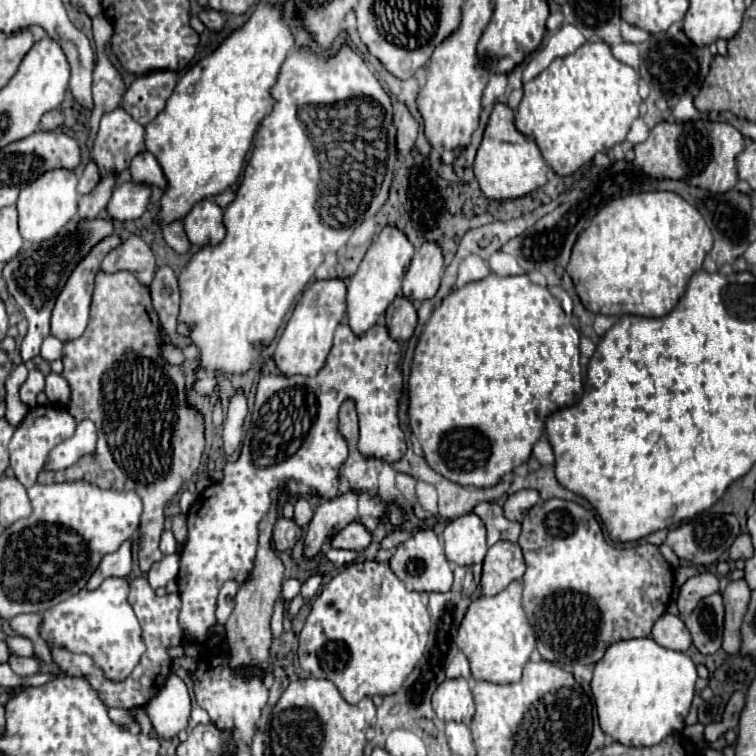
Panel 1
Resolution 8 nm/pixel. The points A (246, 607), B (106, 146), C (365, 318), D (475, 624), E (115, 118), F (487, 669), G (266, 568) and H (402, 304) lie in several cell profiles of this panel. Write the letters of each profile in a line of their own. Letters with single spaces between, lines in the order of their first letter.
A G
B E
C
D F
H

